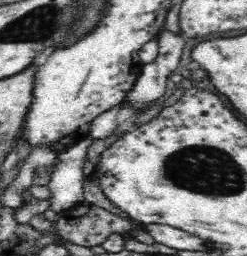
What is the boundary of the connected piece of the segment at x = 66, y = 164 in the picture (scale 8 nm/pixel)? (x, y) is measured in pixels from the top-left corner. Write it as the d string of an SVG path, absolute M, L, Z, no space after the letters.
M89 135L56 155L59 164L45 182L50 191L48 209L59 213L85 201L82 190L82 177L85 173L82 171L82 163L86 157L86 149L92 145L92 139Z

